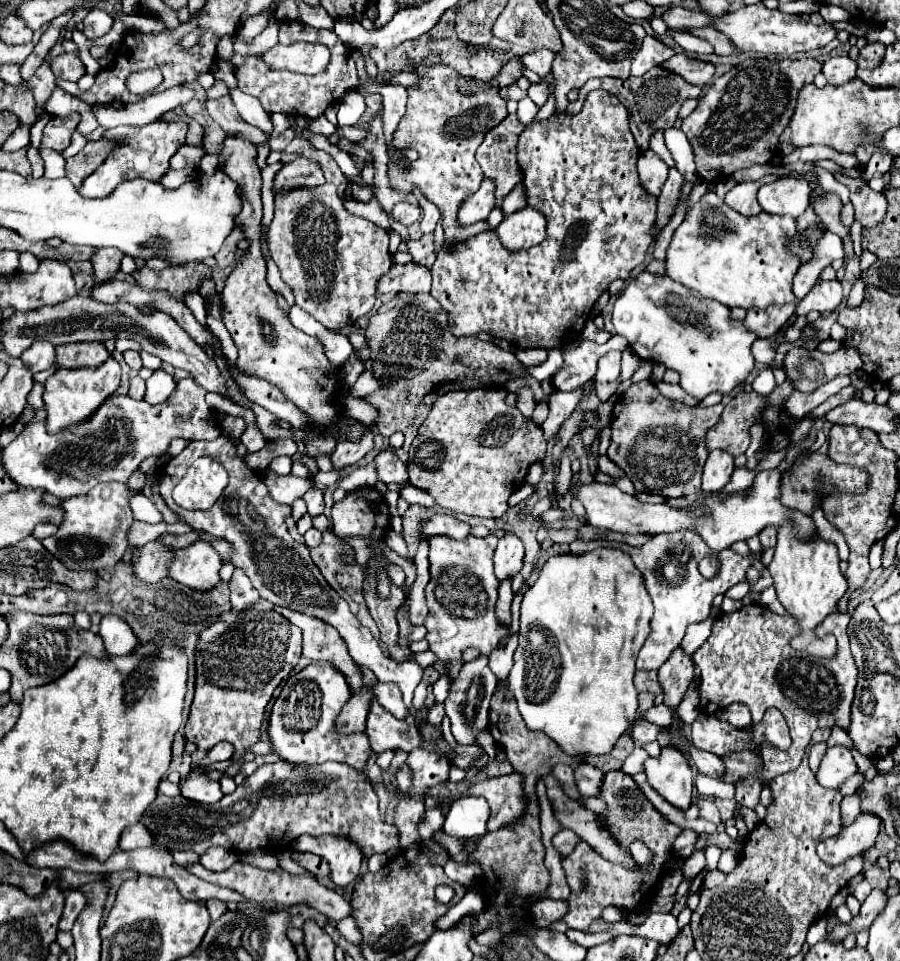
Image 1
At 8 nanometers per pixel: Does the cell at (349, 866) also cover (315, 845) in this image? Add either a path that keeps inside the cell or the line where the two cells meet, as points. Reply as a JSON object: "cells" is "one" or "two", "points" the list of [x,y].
{"cells":"one","points":[[341,863]]}

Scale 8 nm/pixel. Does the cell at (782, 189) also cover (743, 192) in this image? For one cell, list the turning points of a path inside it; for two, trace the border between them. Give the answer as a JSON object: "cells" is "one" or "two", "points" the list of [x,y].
{"cells":"two","points":[[762,212],[762,208],[760,207],[760,204],[757,200],[758,191],[760,190],[760,187],[762,185],[774,182],[778,178]]}

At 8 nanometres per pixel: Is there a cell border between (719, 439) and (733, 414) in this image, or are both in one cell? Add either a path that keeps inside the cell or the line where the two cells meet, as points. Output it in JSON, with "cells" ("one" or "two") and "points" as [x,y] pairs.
{"cells":"one","points":[[728,428]]}

